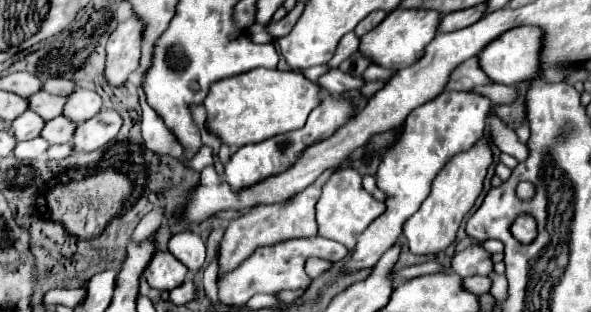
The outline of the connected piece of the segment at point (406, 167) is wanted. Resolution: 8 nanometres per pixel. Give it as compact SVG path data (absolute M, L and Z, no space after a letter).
M444 90L434 100L412 110L404 122L404 132L394 146L388 150L376 172L376 186L386 194L386 212L374 220L358 238L352 260L346 262L346 270L360 270L374 266L386 250L390 250L402 236L402 226L410 214L414 214L426 194L430 192L430 184L440 168L458 152L468 150L474 142L484 136L486 116L490 112L492 102L476 92L452 92Z

